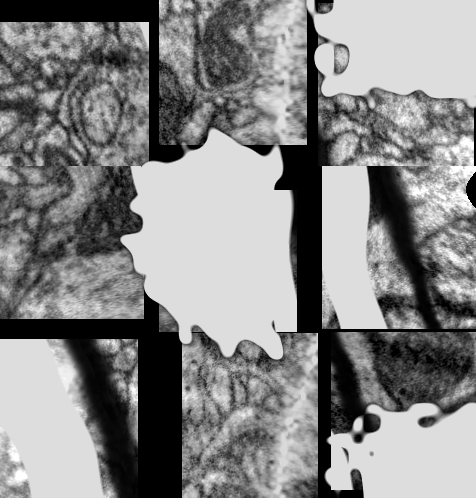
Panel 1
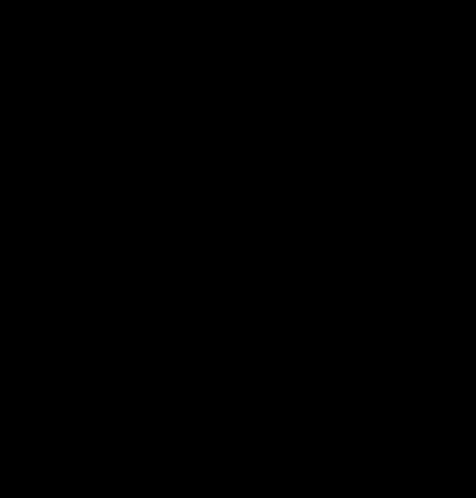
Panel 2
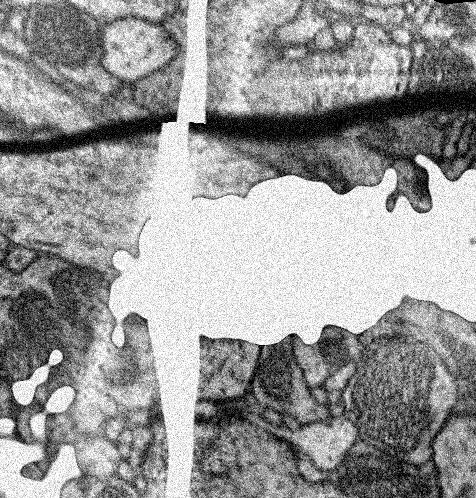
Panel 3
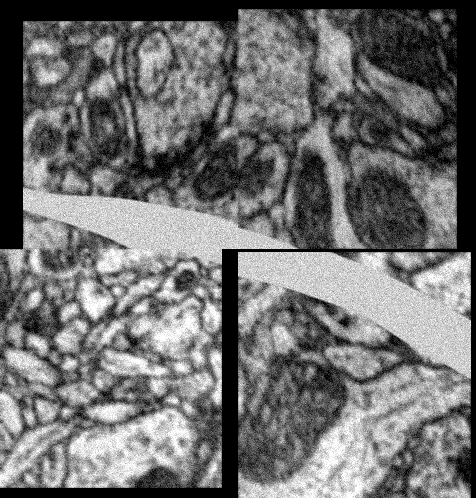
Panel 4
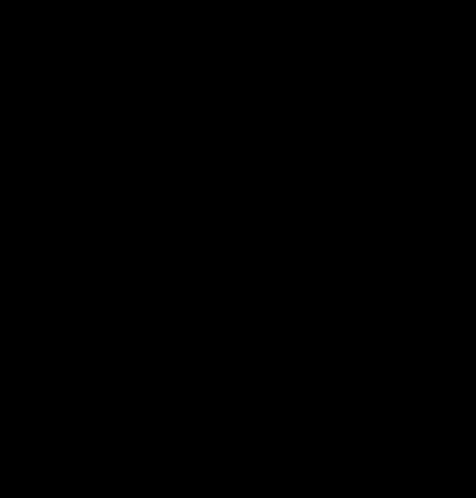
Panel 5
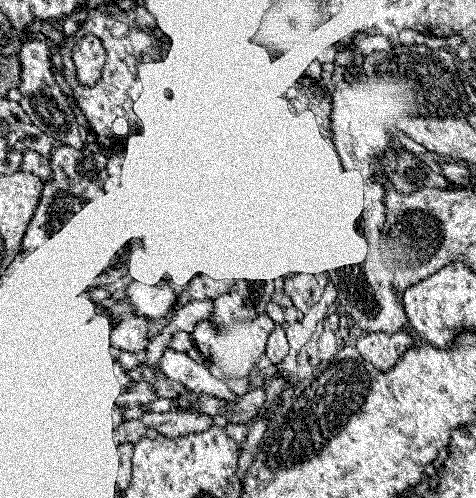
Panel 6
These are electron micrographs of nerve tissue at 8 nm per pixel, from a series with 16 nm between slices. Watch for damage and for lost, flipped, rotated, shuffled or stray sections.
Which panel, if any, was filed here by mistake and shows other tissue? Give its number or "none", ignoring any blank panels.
3

